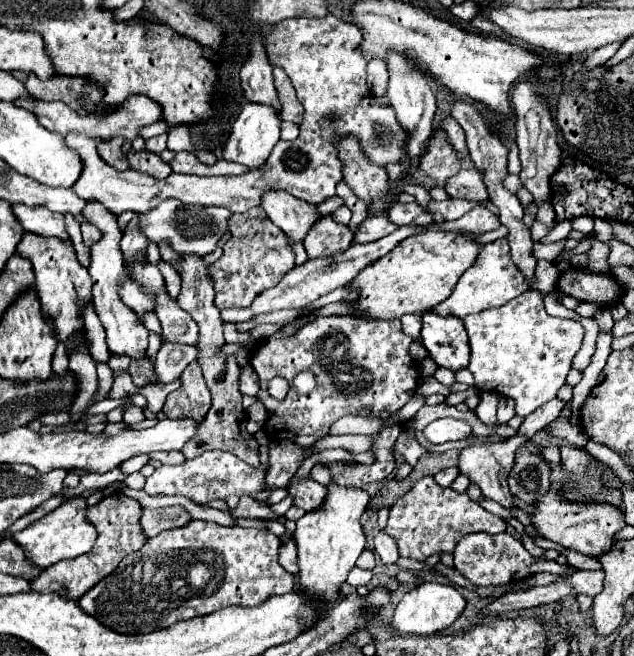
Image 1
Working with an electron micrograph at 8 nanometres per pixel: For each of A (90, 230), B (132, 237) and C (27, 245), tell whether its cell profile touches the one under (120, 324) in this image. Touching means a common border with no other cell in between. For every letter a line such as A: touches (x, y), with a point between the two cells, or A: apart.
A: touches (98, 230)
B: touches (119, 246)
C: touches (91, 282)

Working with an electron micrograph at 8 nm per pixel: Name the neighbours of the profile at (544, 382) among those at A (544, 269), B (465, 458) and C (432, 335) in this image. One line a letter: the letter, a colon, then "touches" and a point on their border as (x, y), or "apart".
A: touches (538, 290)
B: apart
C: touches (468, 342)

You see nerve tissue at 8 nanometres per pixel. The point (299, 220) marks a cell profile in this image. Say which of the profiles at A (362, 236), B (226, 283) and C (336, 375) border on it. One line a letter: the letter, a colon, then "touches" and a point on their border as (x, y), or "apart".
A: apart
B: touches (274, 223)
C: apart

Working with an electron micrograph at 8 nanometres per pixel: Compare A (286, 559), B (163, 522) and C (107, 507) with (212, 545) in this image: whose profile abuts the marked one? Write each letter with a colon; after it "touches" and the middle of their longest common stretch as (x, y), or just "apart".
A: touches (282, 565)
B: touches (170, 529)
C: touches (113, 570)

